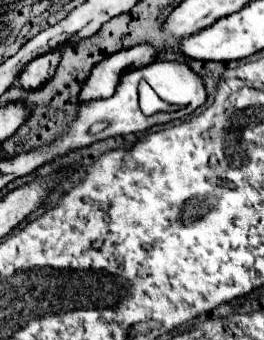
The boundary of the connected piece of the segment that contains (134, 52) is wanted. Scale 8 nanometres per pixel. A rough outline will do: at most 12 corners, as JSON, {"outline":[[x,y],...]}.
{"outline":[[152,44],[98,62],[80,102],[112,96],[122,74],[158,60]]}

